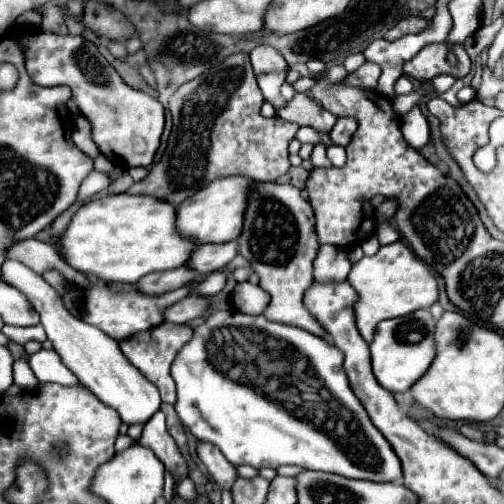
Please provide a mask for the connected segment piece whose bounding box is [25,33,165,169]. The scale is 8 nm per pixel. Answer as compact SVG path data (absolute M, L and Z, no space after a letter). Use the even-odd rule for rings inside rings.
M35 33L25 45L25 65L33 83L41 87L67 85L73 91L71 99L91 121L93 141L109 161L119 161L117 165L123 169L149 167L153 163L165 125L163 105L119 79L115 67L99 53L97 45L85 37Z

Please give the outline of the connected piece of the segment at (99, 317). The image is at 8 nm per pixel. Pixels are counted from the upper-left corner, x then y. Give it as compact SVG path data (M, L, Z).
M87 275L93 283L93 287L85 293L85 307L87 307L87 317L85 321L89 325L95 325L99 327L103 333L107 333L109 337L121 341L121 339L127 339L131 335L135 335L137 331L147 331L151 327L157 327L161 321L163 321L163 309L169 307L171 303L183 299L192 293L192 289L189 286L184 286L175 291L169 291L161 297L151 297L151 295L141 295L141 293L111 293L107 287L105 287L105 281L93 277L93 275Z

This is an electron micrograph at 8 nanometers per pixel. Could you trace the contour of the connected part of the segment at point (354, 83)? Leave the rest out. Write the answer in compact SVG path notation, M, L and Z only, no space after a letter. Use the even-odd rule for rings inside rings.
M365 61L357 71L349 73L341 81L341 85L345 85L345 87L357 87L357 89L363 89L363 91L373 91L377 87L379 75L381 75L381 67L371 63L371 61Z

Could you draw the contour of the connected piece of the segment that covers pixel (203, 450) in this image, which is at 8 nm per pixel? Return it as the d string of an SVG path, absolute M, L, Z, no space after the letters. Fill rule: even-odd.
M197 439L197 455L199 459L205 463L207 471L211 473L211 477L225 489L231 489L233 481L237 479L237 473L235 473L235 467L223 457L223 453L213 445L213 443L207 443L207 441L199 441Z

